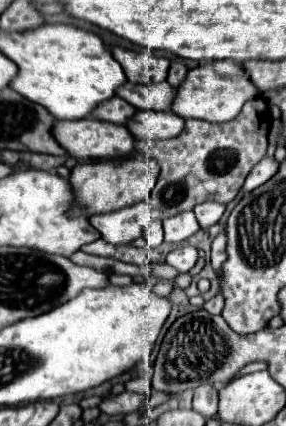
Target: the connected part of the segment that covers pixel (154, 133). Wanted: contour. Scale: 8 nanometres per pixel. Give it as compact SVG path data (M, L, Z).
M138 111L128 123L130 133L136 139L174 139L184 129L184 119L172 111Z

